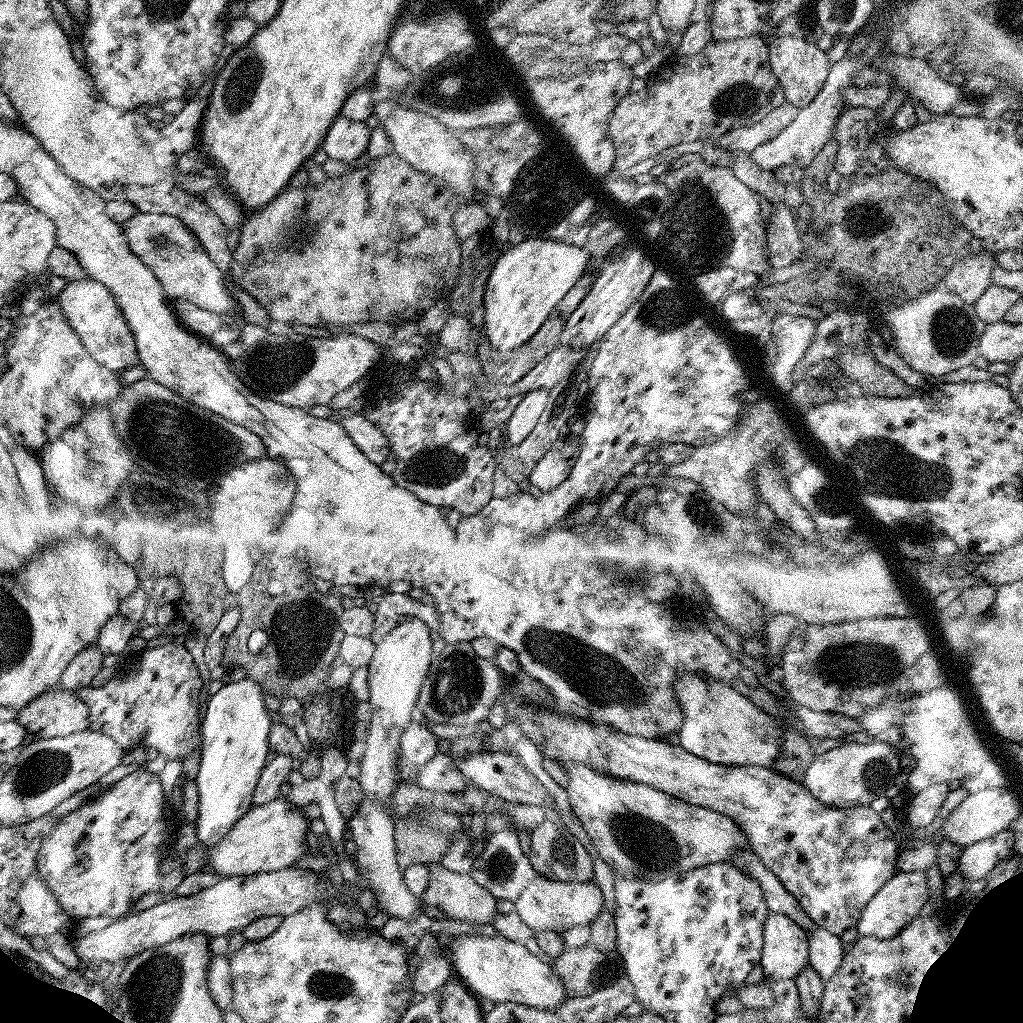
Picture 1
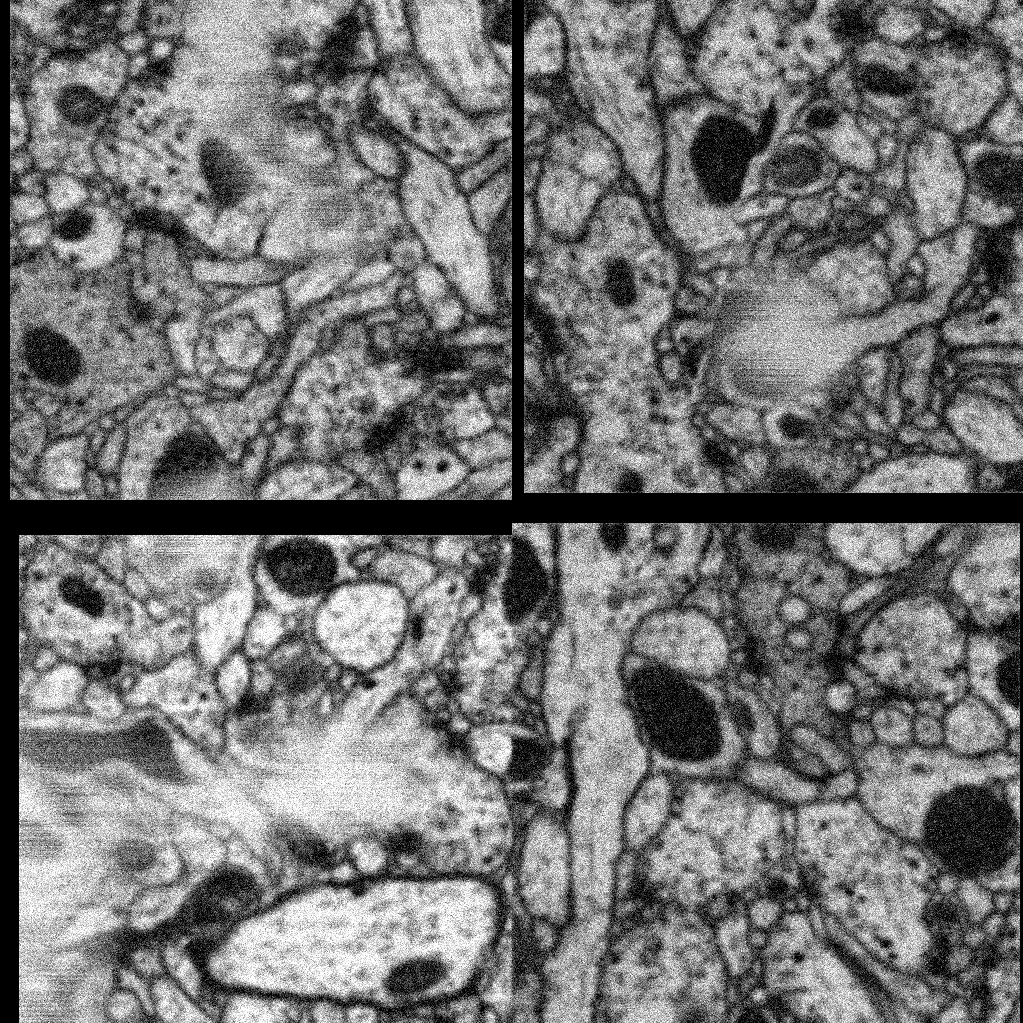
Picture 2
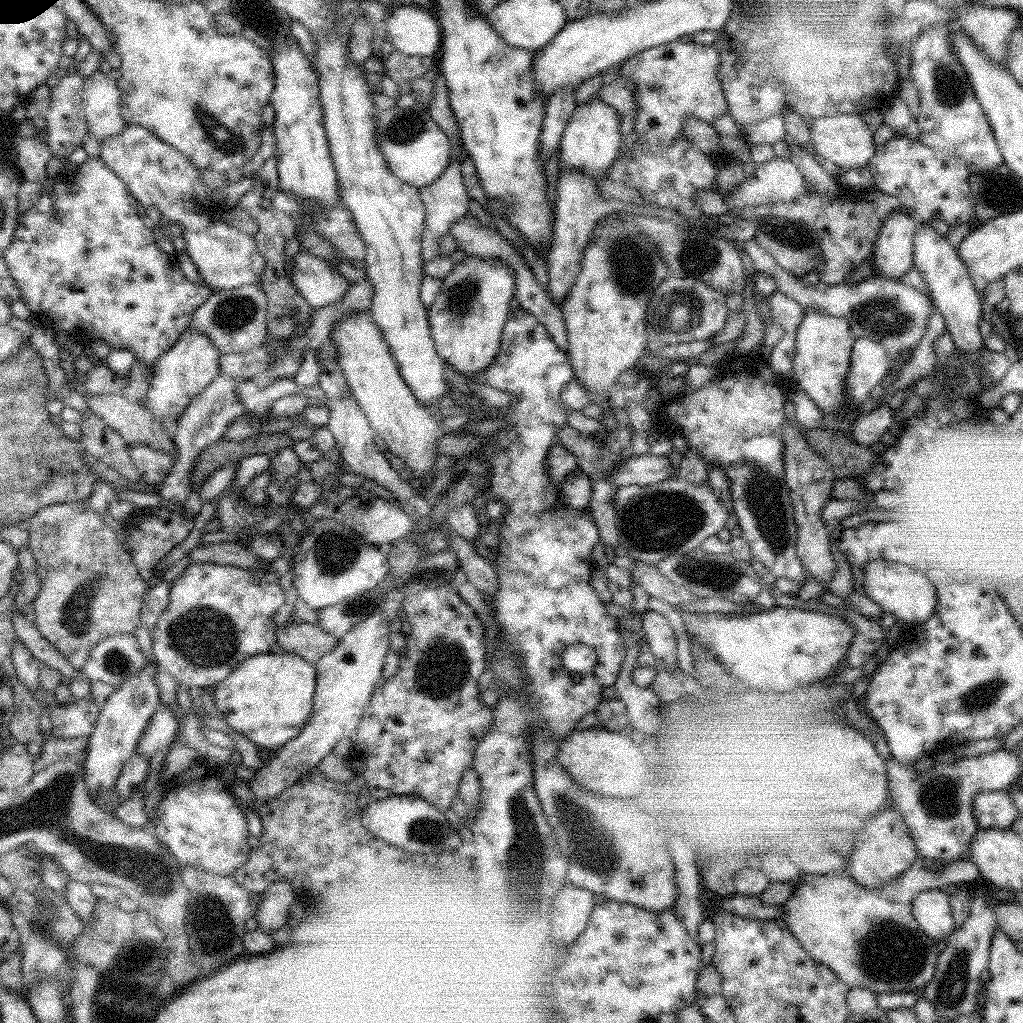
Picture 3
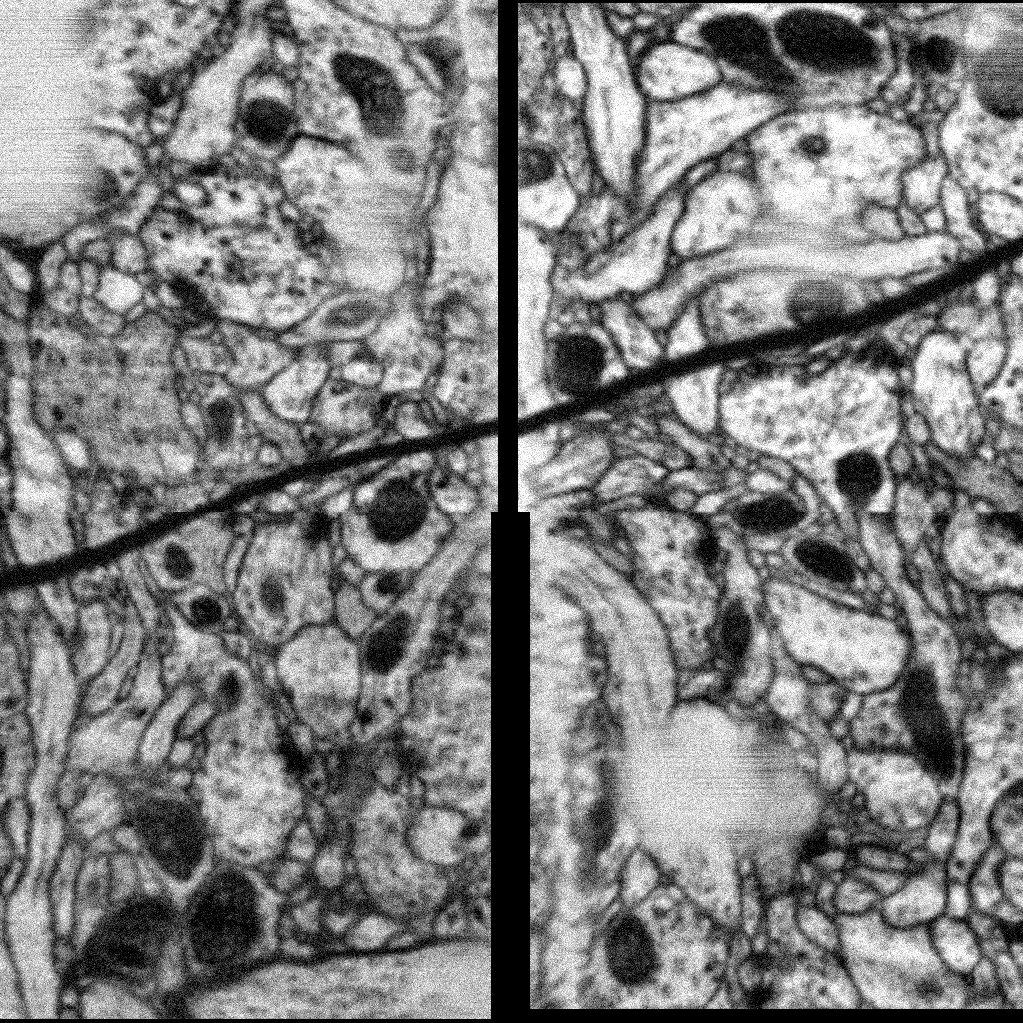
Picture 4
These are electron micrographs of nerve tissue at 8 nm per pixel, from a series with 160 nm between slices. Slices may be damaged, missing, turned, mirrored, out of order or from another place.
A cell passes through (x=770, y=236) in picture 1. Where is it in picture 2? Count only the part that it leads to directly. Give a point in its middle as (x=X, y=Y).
(x=108, y=461)

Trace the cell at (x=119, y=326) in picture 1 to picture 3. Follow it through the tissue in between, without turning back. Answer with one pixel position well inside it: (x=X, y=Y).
(x=572, y=908)

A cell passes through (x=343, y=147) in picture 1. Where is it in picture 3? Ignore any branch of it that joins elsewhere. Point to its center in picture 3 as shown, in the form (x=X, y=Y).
(x=273, y=914)

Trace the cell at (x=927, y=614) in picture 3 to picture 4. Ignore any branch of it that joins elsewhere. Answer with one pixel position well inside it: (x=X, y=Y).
(x=1012, y=622)

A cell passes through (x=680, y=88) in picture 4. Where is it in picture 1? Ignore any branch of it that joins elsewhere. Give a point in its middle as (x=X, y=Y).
(x=898, y=901)

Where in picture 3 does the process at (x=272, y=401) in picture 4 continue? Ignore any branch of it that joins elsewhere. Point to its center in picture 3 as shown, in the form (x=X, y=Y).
(x=180, y=376)

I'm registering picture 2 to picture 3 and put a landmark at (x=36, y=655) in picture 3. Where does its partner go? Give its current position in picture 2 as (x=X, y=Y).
(x=133, y=583)

